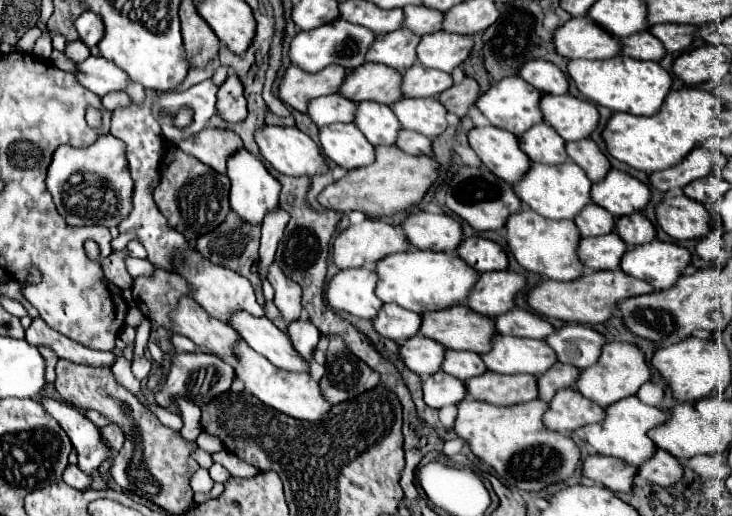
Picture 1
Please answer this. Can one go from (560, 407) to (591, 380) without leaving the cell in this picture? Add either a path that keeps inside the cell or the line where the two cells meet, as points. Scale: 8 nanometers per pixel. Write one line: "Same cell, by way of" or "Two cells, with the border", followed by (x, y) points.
Two cells, with the border (573, 387), (578, 388), (578, 391), (586, 399), (591, 399), (606, 410)

